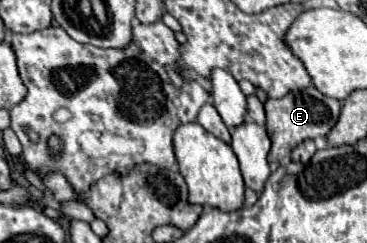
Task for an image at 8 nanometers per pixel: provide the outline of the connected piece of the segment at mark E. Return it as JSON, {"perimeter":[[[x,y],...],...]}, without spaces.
{"perimeter":[[[314,85],[298,91],[290,91],[282,99],[268,99],[264,103],[266,109],[266,131],[272,141],[268,161],[282,161],[290,155],[290,151],[304,139],[316,139],[324,137],[336,123],[340,115],[340,101],[324,97]]]}

